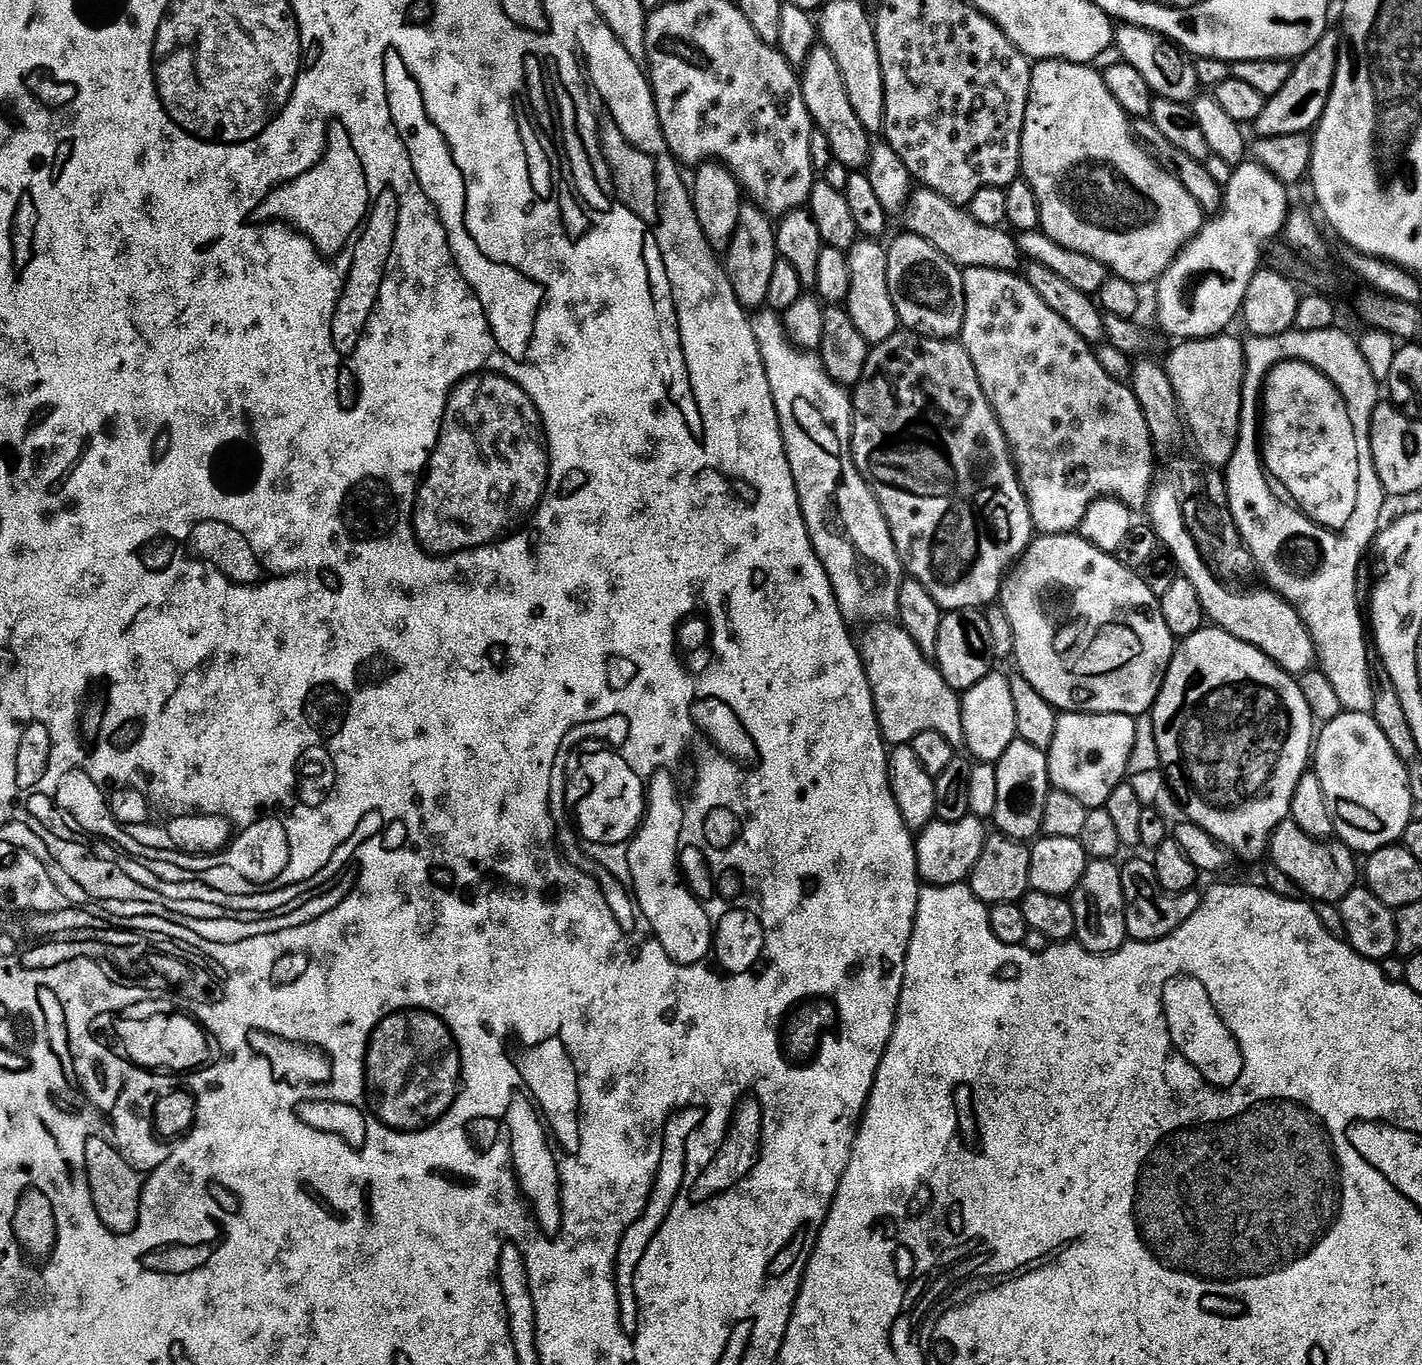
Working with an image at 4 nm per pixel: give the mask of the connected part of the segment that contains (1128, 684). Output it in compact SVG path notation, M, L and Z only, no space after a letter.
M1043 534L1037 535L1029 544L1028 549L1023 556L1016 561L1014 567L1009 571L1008 575L1004 577L1004 585L1000 588L1000 598L998 601L999 607L1006 610L1006 618L1010 618L1010 626L1014 626L1014 661L1018 667L1019 675L1026 678L1026 682L1030 682L1030 686L1034 686L1034 690L1038 690L1038 694L1042 694L1042 698L1046 698L1046 702L1050 702L1053 708L1059 710L1061 713L1066 712L1101 712L1102 714L1122 714L1123 716L1130 716L1133 718L1151 713L1152 707L1156 704L1156 699L1160 693L1160 687L1164 685L1164 675L1168 672L1168 667L1172 661L1172 656L1175 654L1178 647L1177 637L1170 634L1170 626L1166 626L1166 618L1162 618L1162 610L1160 609L1160 602L1157 596L1150 590L1150 586L1146 586L1143 575L1139 571L1131 572L1122 561L1116 560L1113 553L1103 552L1094 547L1090 542L1083 540L1078 534L1065 534L1063 536L1045 536Z

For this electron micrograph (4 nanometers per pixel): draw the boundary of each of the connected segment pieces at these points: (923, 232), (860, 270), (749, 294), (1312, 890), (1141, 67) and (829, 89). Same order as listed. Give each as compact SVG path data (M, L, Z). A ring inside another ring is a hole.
M923 186L917 187L911 193L908 203L903 208L902 217L904 217L905 226L908 227L905 229L911 235L921 236L926 242L930 242L930 246L938 249L951 264L955 264L961 270L966 268L993 268L1003 272L1016 272L1021 267L1020 247L1016 245L1016 236L1011 231L1008 231L1009 233L1004 232L1003 227L982 226L982 222L976 222L961 205L951 204L946 198L942 198L942 194L938 194L934 190Z
M860 238L857 239L856 245L847 251L850 266L850 294L846 307L854 326L858 326L858 334L866 338L869 346L886 342L902 328L898 314L894 310L894 302L890 298L888 249L880 243L881 241L876 238Z
M754 202L741 203L738 230L734 230L734 238L726 253L726 271L732 279L734 294L745 310L760 310L767 305L770 294L770 277L774 274L777 259L773 217Z
M1289 818L1276 827L1270 841L1270 857L1276 868L1288 880L1293 880L1309 901L1339 905L1358 884L1358 856L1335 839L1316 839ZM1357 860L1357 864L1356 864Z
M1121 23L1114 32L1114 47L1120 52L1123 63L1134 66L1134 70L1146 78L1156 96L1191 105L1201 91L1195 63L1167 36L1149 32L1136 24Z
M823 46L810 50L800 76L800 89L813 125L830 138L833 161L849 170L867 169L874 140L862 126L862 122L858 122L854 109L850 107L846 82L842 82L842 70L838 70L838 62L834 62L834 54L830 54L830 50Z

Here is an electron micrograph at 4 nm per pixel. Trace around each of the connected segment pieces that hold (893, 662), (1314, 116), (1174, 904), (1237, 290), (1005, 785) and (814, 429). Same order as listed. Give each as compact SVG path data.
M876 622L869 628L872 629L865 634L864 641L859 641L858 647L885 741L892 746L908 746L918 734L934 730L934 734L942 734L957 750L963 749L962 706L957 689L948 685L939 668L914 646L910 634L906 634L899 623Z
M1329 30L1305 56L1295 61L1286 86L1278 94L1267 97L1262 114L1258 114L1254 125L1255 135L1285 136L1286 134L1308 134L1319 124L1332 93L1332 83L1336 77L1336 63L1340 57L1342 36L1339 31Z
M1151 859L1123 861L1122 890L1126 898L1126 926L1129 937L1136 942L1161 940L1174 930L1178 930L1198 910L1202 899L1199 891L1171 892L1158 882L1156 868Z
M1245 162L1243 164L1237 164L1232 169L1232 177L1227 187L1222 192L1222 207L1219 212L1215 213L1205 223L1198 233L1189 244L1181 250L1176 256L1176 261L1161 274L1160 279L1155 281L1154 289L1156 288L1156 316L1160 319L1160 328L1168 336L1174 337L1177 341L1186 340L1200 340L1206 339L1211 336L1219 336L1227 333L1228 328L1232 324L1232 319L1241 315L1244 307L1244 299L1246 298L1246 290L1250 286L1250 278L1254 278L1254 274L1259 272L1262 267L1262 261L1260 261L1260 255L1264 252L1264 247L1271 242L1275 236L1279 237L1283 233L1284 225L1288 223L1288 213L1290 211L1290 205L1288 205L1288 192L1289 189L1282 182L1278 182L1278 178L1274 178L1274 174L1267 172L1261 164L1255 162Z
M1016 739L1006 746L1006 754L995 761L998 774L998 806L994 823L999 831L1012 840L1032 842L1041 835L1048 794L1053 791L1048 773L1048 753L1043 748L1030 746L1030 742Z
M760 310L751 317L754 338L764 359L770 394L778 414L794 486L800 495L800 509L814 550L836 591L836 601L845 617L861 616L867 622L892 618L898 610L902 565L880 503L852 460L852 398L847 387L838 385L824 369L819 355L798 348L784 329L781 313Z

